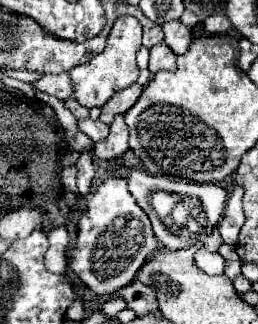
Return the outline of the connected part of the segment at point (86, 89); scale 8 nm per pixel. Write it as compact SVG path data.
M120 16L108 34L104 52L98 54L96 58L92 58L88 64L82 64L82 66L76 66L70 70L70 78L74 84L72 98L78 100L86 108L94 108L94 106L102 108L114 92L124 90L126 86L134 84L140 74L140 68L136 64L136 54L138 54L140 46L142 46L140 22L134 16Z

